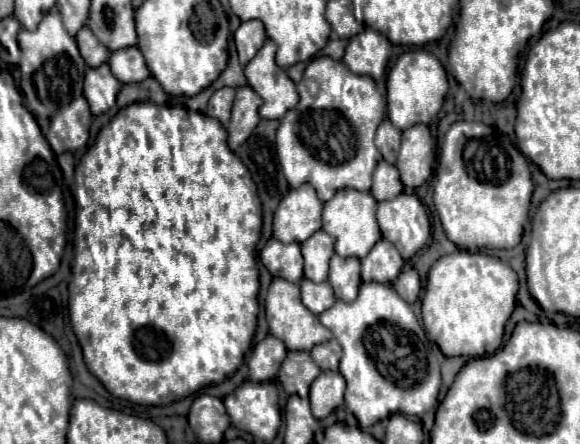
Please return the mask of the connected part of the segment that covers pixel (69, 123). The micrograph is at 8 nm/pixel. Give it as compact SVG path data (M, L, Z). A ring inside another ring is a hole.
M84 96L72 101L53 115L45 134L52 150L59 155L86 147L90 137L92 114Z

